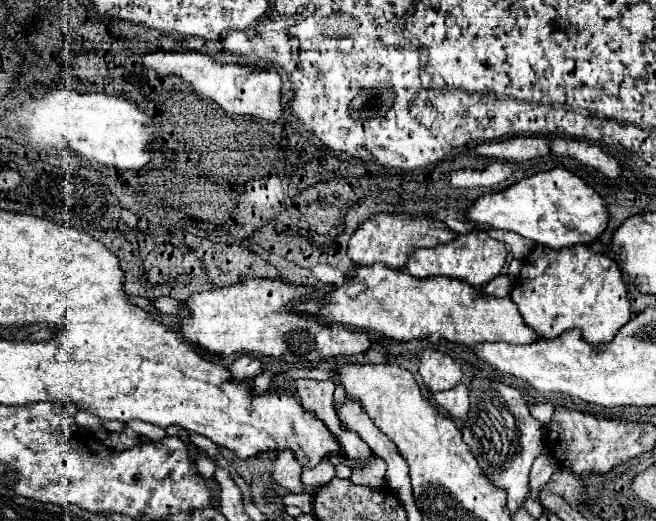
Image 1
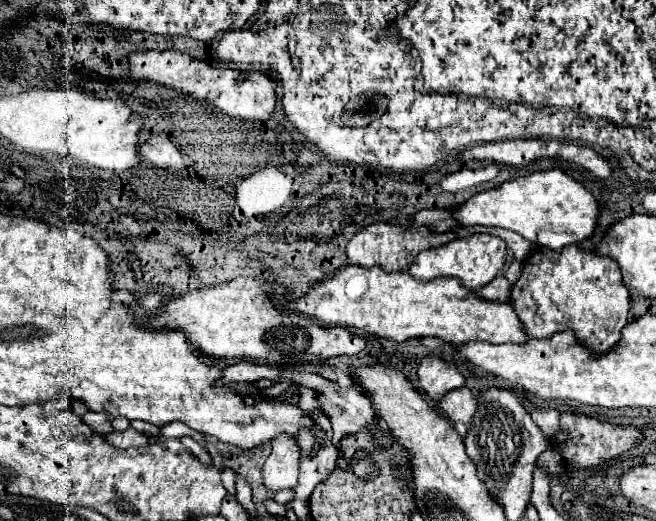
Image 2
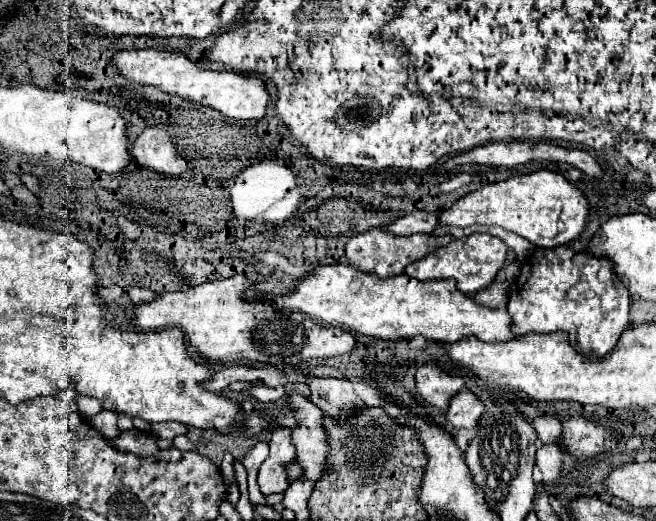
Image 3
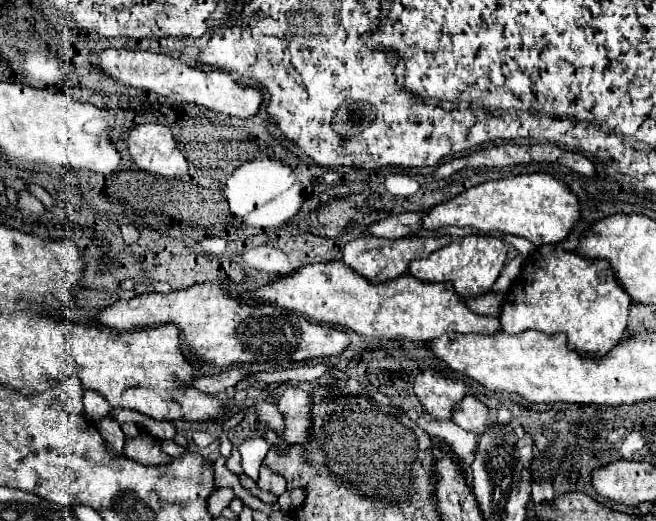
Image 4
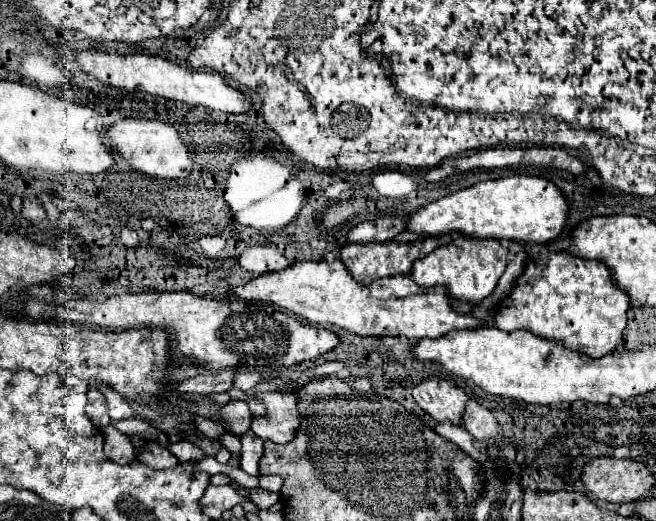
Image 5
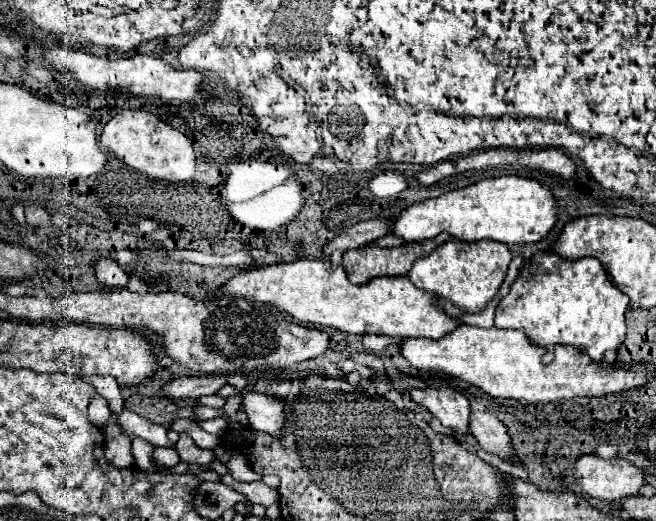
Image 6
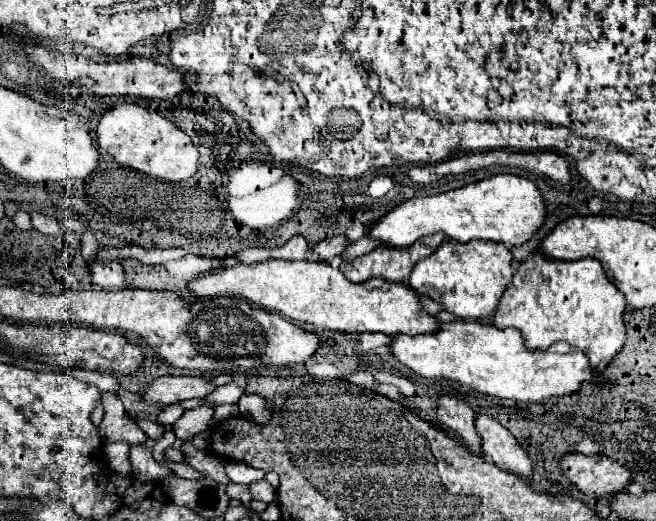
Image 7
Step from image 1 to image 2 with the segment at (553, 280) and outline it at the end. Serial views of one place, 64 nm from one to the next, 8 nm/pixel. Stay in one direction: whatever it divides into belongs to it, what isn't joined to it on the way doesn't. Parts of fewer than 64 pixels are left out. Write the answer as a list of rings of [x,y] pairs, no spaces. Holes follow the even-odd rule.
[[[576,244],[560,252],[538,246],[522,262],[522,276],[512,286],[510,302],[528,338],[550,338],[570,328],[580,344],[594,344],[604,352],[620,340],[620,330],[628,324],[630,292],[622,284],[616,260],[578,250]]]

